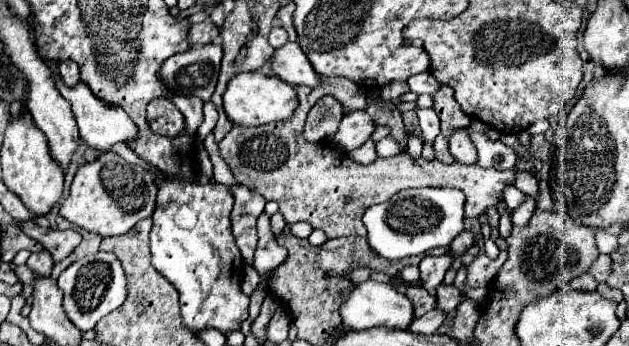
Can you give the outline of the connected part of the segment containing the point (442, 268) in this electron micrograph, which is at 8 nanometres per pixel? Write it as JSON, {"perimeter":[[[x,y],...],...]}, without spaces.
{"perimeter":[[[424,256],[420,262],[420,280],[426,290],[434,290],[442,280],[452,264],[452,256]]]}

